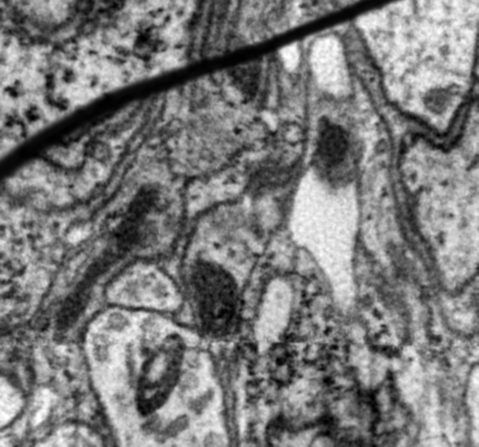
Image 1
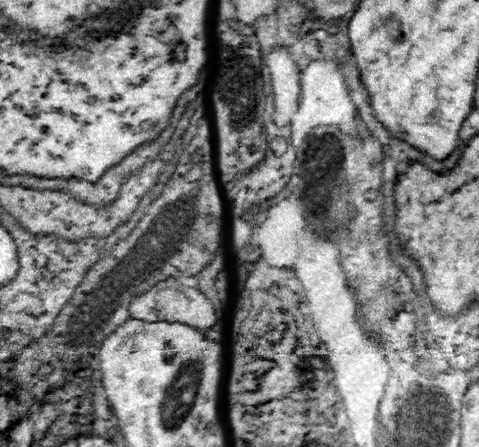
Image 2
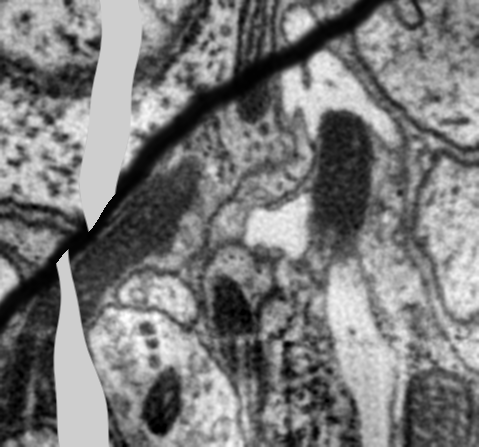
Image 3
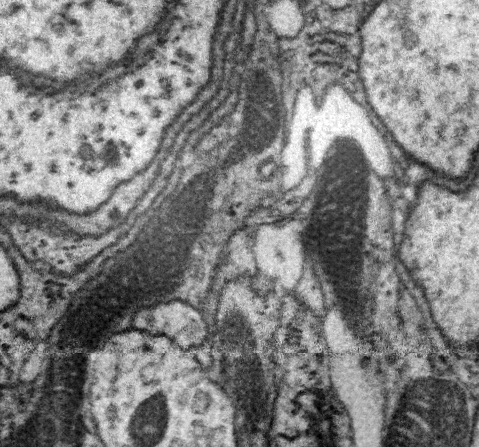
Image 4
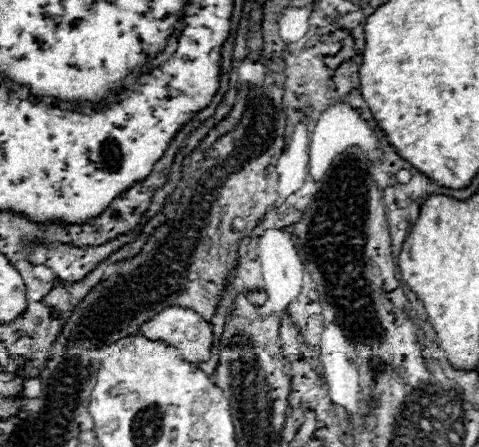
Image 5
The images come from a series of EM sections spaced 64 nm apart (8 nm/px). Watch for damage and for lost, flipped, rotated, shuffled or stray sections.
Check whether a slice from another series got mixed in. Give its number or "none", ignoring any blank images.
none

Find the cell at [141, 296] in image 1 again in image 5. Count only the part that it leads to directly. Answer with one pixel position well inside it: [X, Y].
[184, 329]

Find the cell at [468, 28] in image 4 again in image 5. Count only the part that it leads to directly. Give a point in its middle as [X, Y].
[431, 70]

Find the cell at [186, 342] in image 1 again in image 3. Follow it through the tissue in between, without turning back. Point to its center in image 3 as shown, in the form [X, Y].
[180, 414]

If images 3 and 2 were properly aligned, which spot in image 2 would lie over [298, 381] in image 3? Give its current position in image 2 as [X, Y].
[286, 393]

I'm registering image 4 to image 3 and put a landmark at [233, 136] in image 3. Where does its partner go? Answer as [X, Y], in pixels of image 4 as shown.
[236, 157]

